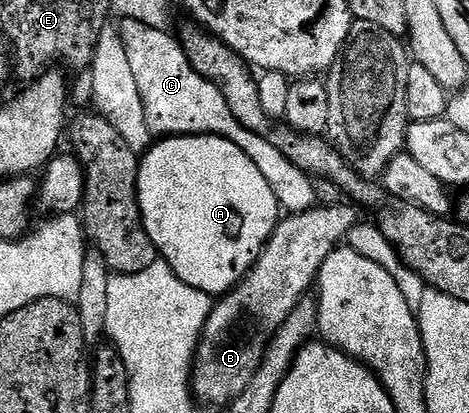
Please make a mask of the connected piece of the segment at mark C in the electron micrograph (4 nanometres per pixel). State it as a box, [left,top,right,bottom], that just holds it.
[119,21,316,214]

